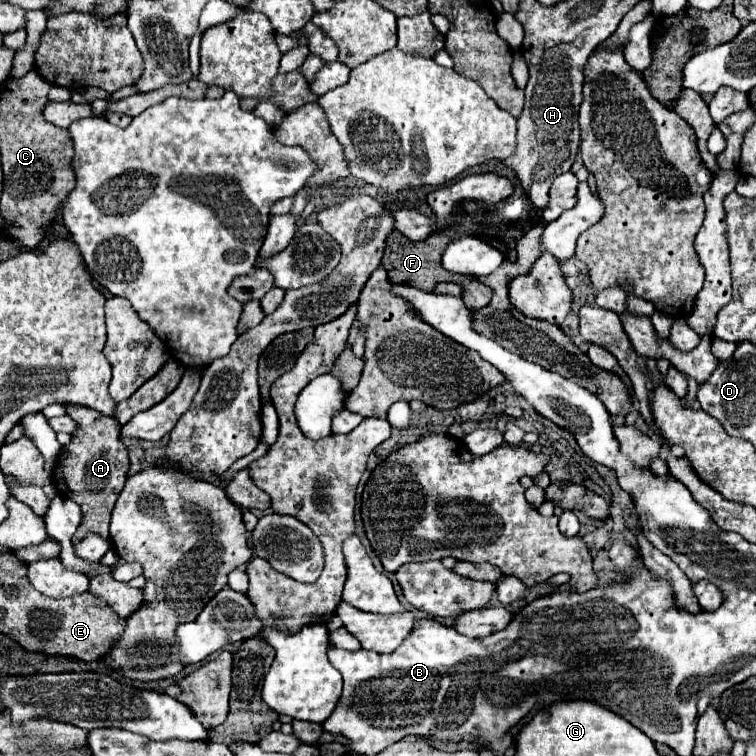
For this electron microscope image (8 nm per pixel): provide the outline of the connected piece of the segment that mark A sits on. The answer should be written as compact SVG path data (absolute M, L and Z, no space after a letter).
M69 403L63 407L67 415L77 423L77 429L75 433L71 433L71 443L63 447L57 457L53 479L57 479L55 487L59 495L73 499L83 511L83 521L73 537L73 543L83 539L83 535L87 535L89 531L95 531L103 535L103 539L109 539L109 517L119 493L125 487L125 479L129 471L127 447L119 439L121 425L117 423L117 419L99 415L89 407L69 405Z

